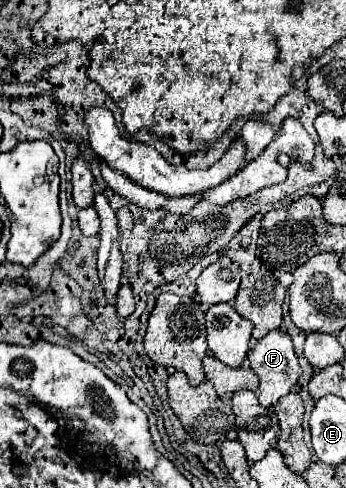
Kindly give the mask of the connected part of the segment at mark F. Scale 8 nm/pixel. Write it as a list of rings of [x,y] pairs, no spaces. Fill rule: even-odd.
[[[280,327],[280,329],[272,329],[266,337],[258,339],[252,343],[250,351],[248,351],[248,361],[250,361],[250,367],[252,371],[260,377],[260,387],[258,387],[258,399],[260,399],[260,405],[264,407],[274,407],[276,401],[290,393],[290,389],[294,387],[294,383],[300,379],[302,375],[302,369],[300,369],[300,363],[298,363],[298,357],[294,353],[294,343],[292,343],[292,337]]]

